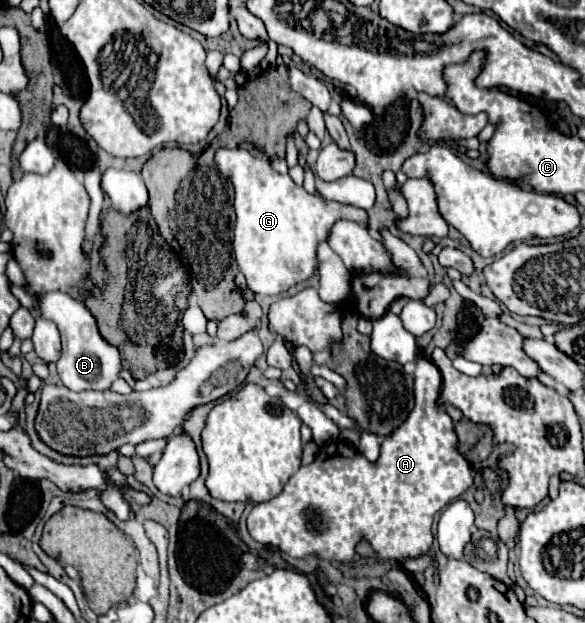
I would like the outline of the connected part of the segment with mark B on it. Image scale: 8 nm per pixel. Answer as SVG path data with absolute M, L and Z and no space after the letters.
M48 292L40 300L40 312L44 318L52 320L62 338L62 356L58 360L58 376L62 384L74 392L80 390L110 390L112 384L120 378L122 360L116 346L106 342L96 326L92 312L72 296L64 292Z

